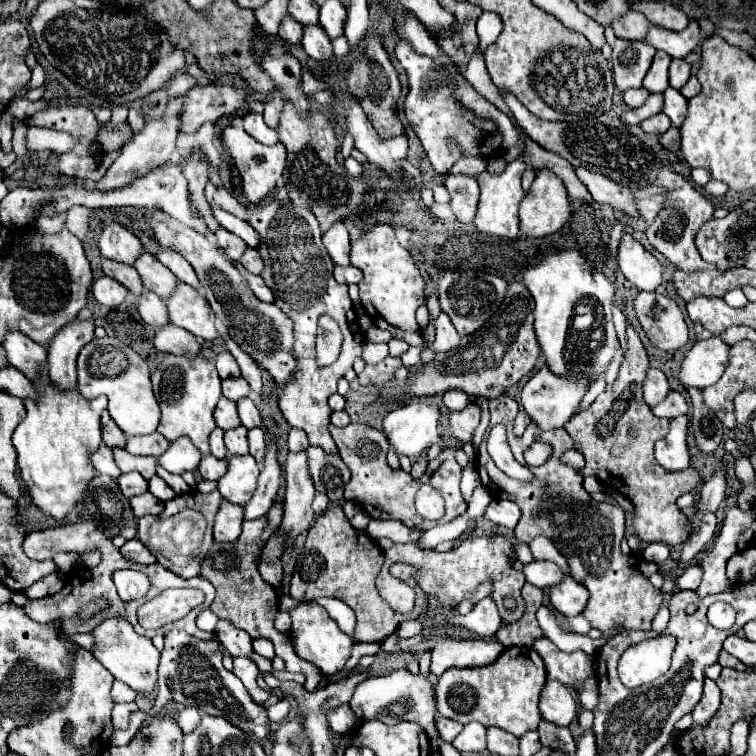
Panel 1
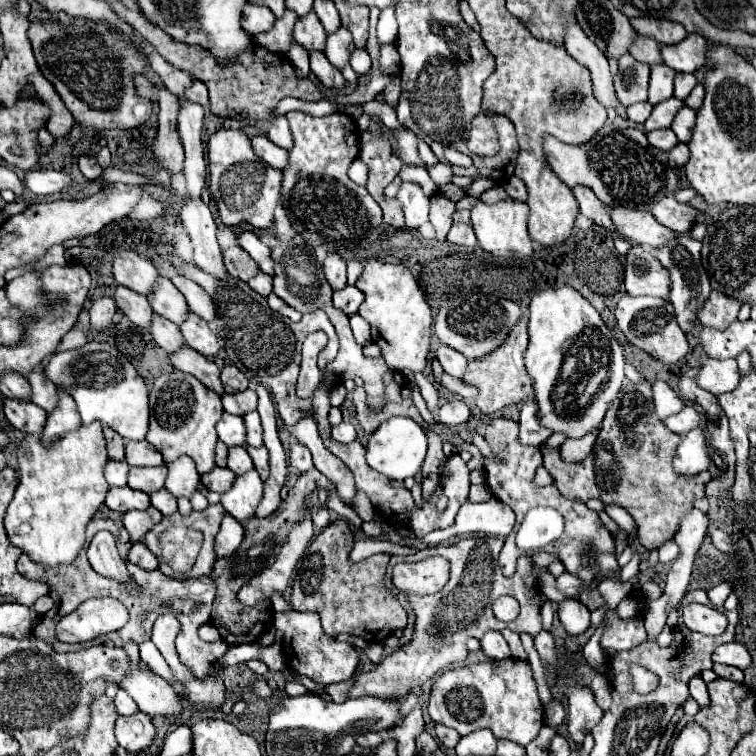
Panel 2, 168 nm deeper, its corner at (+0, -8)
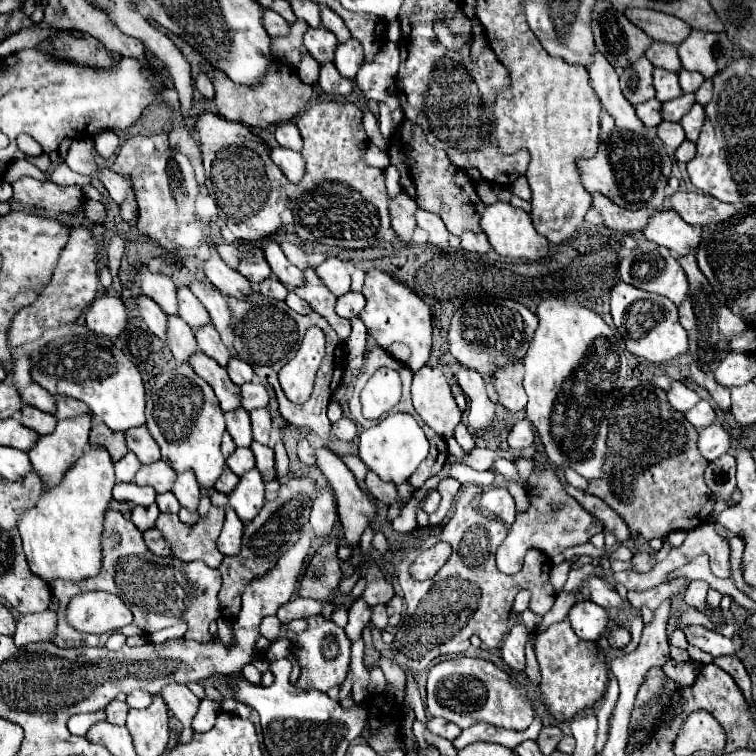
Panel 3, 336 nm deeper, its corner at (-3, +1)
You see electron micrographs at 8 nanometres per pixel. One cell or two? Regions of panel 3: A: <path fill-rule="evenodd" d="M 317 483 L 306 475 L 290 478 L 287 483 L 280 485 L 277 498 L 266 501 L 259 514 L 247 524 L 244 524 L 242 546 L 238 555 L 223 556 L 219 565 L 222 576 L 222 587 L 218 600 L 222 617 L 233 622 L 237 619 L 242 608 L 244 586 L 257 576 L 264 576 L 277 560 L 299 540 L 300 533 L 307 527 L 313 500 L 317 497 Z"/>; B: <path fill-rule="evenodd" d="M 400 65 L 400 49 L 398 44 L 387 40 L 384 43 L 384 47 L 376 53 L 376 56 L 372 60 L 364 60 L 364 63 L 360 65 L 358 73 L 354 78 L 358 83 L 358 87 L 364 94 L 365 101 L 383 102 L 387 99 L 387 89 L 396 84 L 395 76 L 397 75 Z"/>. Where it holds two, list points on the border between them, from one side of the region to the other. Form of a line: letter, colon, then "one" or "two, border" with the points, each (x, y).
A: one
B: one

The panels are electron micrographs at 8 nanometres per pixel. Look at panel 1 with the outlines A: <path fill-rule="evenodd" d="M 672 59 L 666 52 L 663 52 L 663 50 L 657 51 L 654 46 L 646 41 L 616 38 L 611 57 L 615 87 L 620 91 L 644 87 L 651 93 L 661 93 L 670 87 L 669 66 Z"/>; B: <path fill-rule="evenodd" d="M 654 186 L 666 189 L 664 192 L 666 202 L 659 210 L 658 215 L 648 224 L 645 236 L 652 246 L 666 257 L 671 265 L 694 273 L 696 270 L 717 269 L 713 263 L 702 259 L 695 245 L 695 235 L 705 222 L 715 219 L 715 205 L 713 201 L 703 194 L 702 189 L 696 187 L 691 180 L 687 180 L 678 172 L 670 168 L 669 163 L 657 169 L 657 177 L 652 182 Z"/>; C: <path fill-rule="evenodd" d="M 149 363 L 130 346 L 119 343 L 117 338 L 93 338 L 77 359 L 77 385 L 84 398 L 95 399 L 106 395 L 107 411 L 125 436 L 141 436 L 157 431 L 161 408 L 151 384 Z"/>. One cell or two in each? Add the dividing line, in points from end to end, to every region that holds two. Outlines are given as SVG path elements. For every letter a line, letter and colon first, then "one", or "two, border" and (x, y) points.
A: two, border (657, 51), (643, 78), (643, 86)
B: one
C: one

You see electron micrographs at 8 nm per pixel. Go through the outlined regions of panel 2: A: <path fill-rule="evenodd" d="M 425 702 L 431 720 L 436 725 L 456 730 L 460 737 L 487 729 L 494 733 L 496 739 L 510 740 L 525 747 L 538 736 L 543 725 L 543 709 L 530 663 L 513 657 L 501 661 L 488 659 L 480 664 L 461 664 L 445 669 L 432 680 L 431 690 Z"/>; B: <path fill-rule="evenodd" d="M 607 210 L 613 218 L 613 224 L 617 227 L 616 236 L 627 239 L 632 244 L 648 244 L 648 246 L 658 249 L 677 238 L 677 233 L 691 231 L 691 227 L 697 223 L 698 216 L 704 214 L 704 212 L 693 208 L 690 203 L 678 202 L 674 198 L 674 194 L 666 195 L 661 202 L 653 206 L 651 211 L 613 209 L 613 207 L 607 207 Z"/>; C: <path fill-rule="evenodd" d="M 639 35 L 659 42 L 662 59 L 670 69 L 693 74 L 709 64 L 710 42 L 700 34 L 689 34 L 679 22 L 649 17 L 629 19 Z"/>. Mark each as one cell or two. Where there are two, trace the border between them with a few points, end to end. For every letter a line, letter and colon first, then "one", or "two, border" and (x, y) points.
A: one
B: two, border (651, 211), (651, 214), (659, 222), (677, 232)
C: two, border (688, 35), (677, 43), (661, 45)

